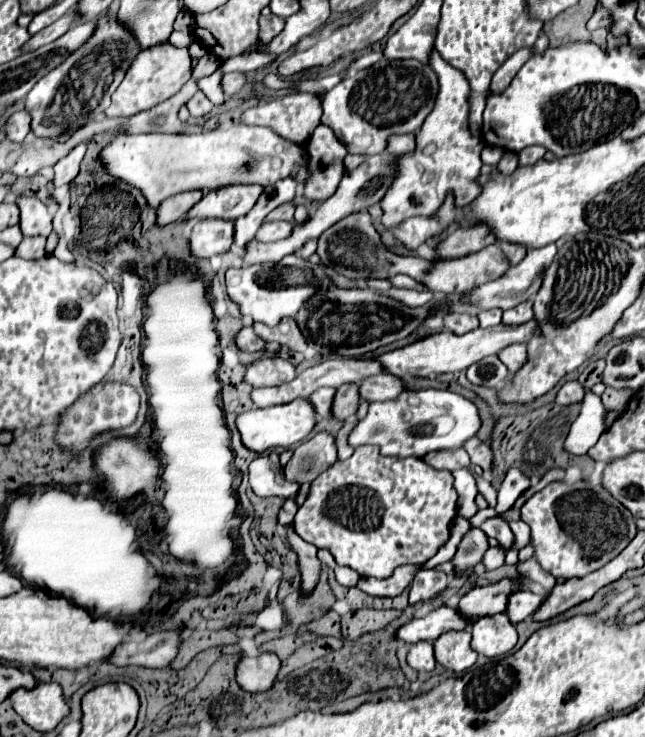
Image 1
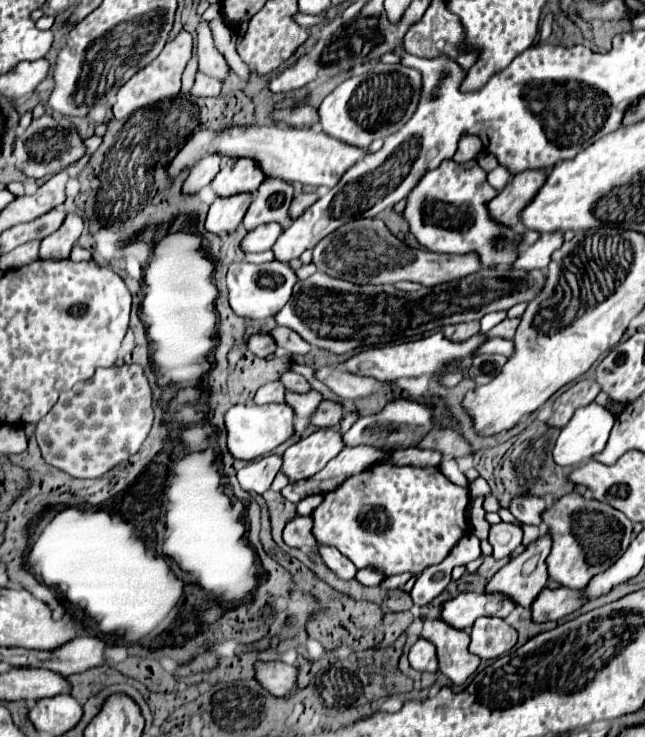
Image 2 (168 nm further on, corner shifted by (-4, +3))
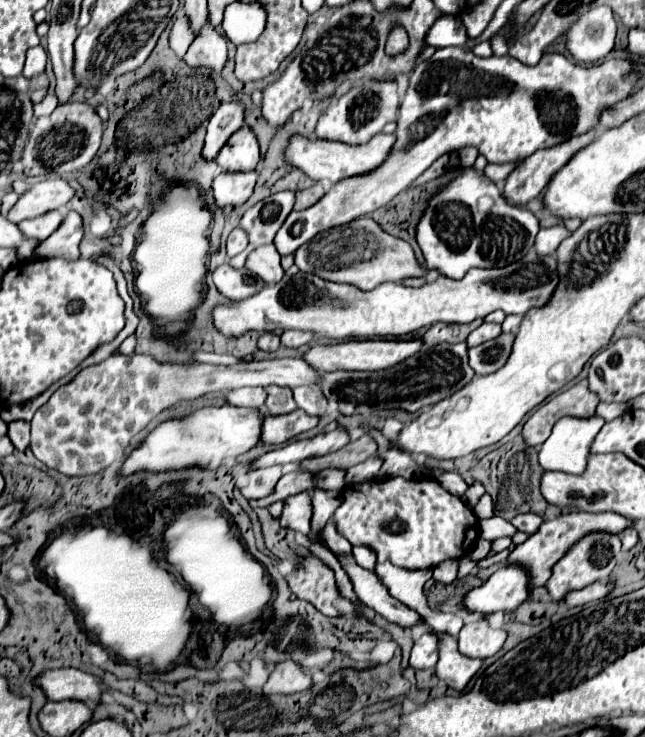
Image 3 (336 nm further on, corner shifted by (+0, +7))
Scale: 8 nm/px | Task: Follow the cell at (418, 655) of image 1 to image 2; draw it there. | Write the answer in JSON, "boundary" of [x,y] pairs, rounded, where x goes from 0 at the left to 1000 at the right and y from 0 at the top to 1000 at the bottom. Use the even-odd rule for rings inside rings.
{"boundary":[[[654,864],[636,878],[633,894],[636,894],[636,905],[645,910],[676,910],[679,908],[676,881],[667,870],[660,870]]]}

